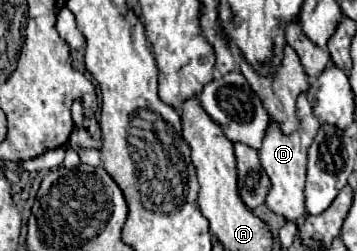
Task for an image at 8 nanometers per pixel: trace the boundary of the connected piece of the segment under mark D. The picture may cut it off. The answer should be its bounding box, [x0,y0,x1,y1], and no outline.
[259,92,321,220]

